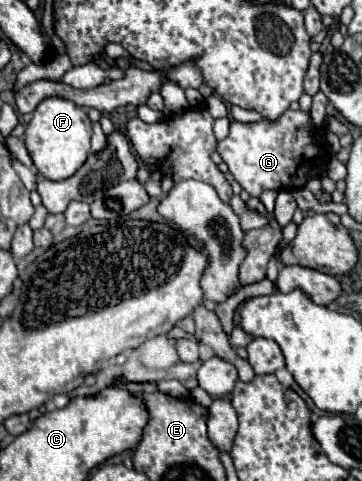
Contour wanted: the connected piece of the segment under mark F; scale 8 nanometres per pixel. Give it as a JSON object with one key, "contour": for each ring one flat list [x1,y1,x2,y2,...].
{"contour":[[46,98,38,104,32,114,32,120,26,126,26,148,34,160,38,172,48,180,70,178,84,162,90,152,92,122,88,114,66,98]]}

